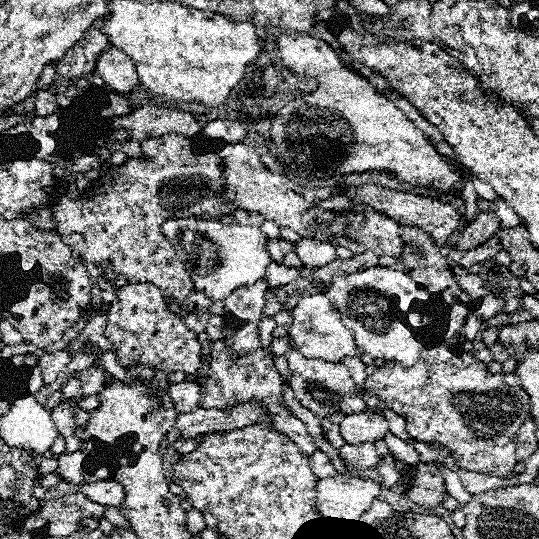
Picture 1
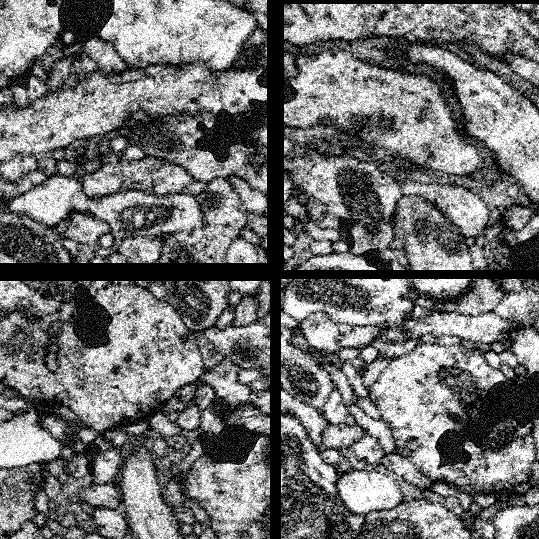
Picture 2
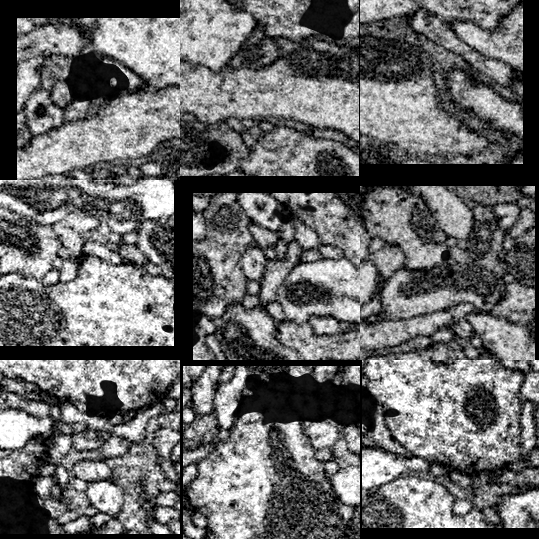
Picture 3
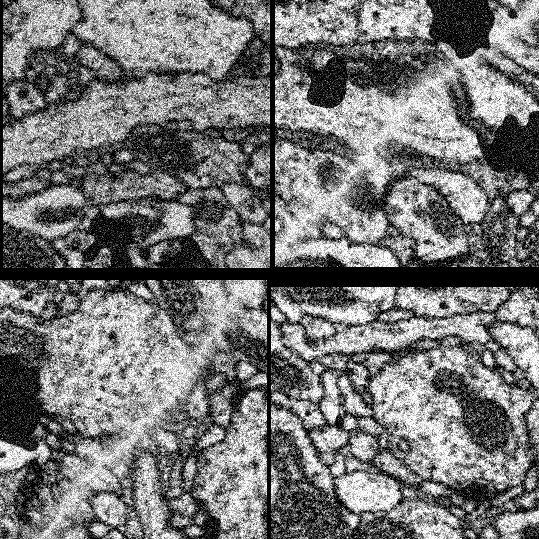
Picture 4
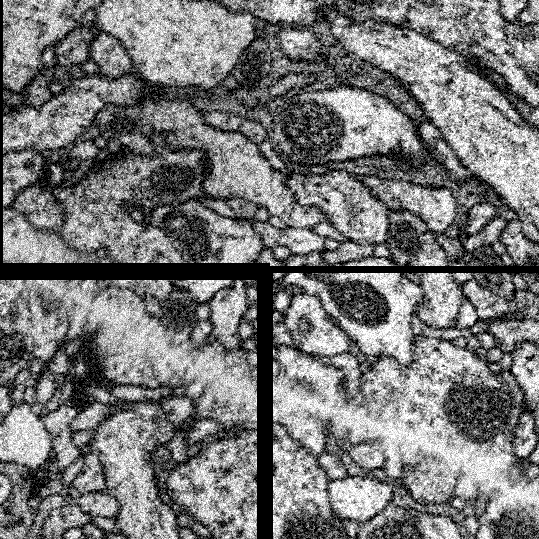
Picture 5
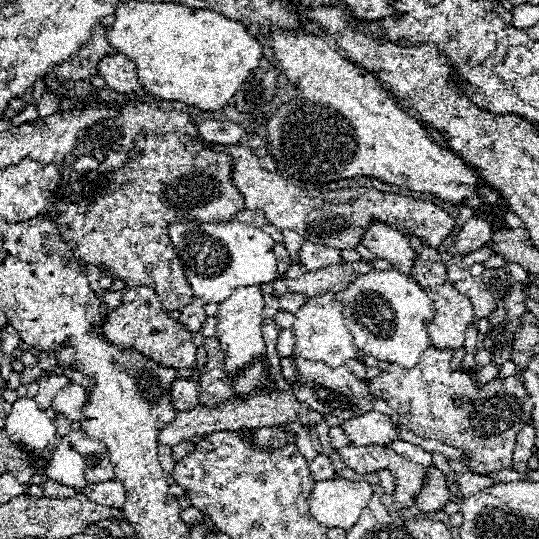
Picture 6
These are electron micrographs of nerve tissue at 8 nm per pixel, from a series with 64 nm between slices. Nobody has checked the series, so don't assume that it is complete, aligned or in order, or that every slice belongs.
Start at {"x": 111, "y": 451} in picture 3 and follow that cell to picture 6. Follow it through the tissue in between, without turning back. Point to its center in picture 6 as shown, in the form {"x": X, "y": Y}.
{"x": 99, "y": 470}

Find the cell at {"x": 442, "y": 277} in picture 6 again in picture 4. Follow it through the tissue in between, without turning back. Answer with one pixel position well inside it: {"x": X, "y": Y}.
{"x": 419, "y": 211}

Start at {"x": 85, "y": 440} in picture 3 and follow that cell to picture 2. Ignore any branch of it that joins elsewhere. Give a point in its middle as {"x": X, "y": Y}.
{"x": 79, "y": 466}

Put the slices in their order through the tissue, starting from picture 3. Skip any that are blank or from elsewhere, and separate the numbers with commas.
3, 4, 2, 5, 1, 6

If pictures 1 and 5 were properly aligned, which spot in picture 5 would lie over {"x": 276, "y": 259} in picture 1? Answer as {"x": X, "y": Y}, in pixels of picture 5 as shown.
{"x": 270, "y": 252}

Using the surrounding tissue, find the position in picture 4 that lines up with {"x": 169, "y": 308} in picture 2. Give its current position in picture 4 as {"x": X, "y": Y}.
{"x": 160, "y": 313}

